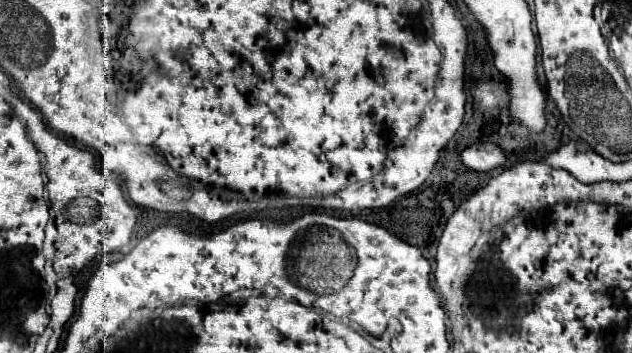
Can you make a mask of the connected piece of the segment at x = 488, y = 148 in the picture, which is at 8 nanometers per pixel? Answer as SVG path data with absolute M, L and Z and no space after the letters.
M479 142L461 152L461 160L465 166L477 172L489 172L507 162L507 154L501 150L501 146L493 142Z

